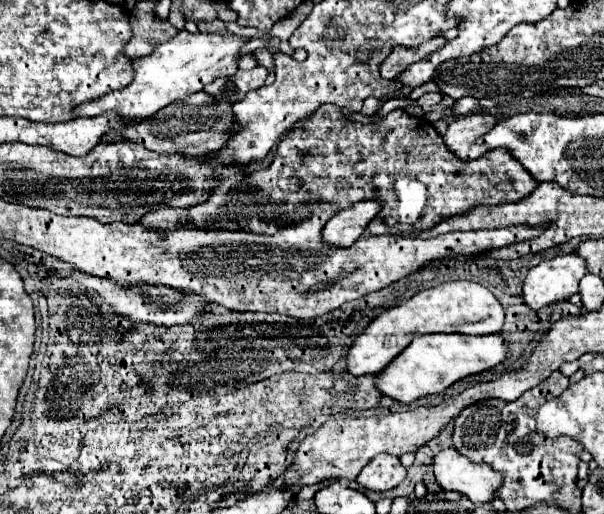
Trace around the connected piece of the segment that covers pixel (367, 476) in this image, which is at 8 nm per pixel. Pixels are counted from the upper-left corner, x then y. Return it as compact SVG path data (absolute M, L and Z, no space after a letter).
M376 455L358 475L358 483L370 491L388 491L400 485L406 477L406 469L396 455Z

